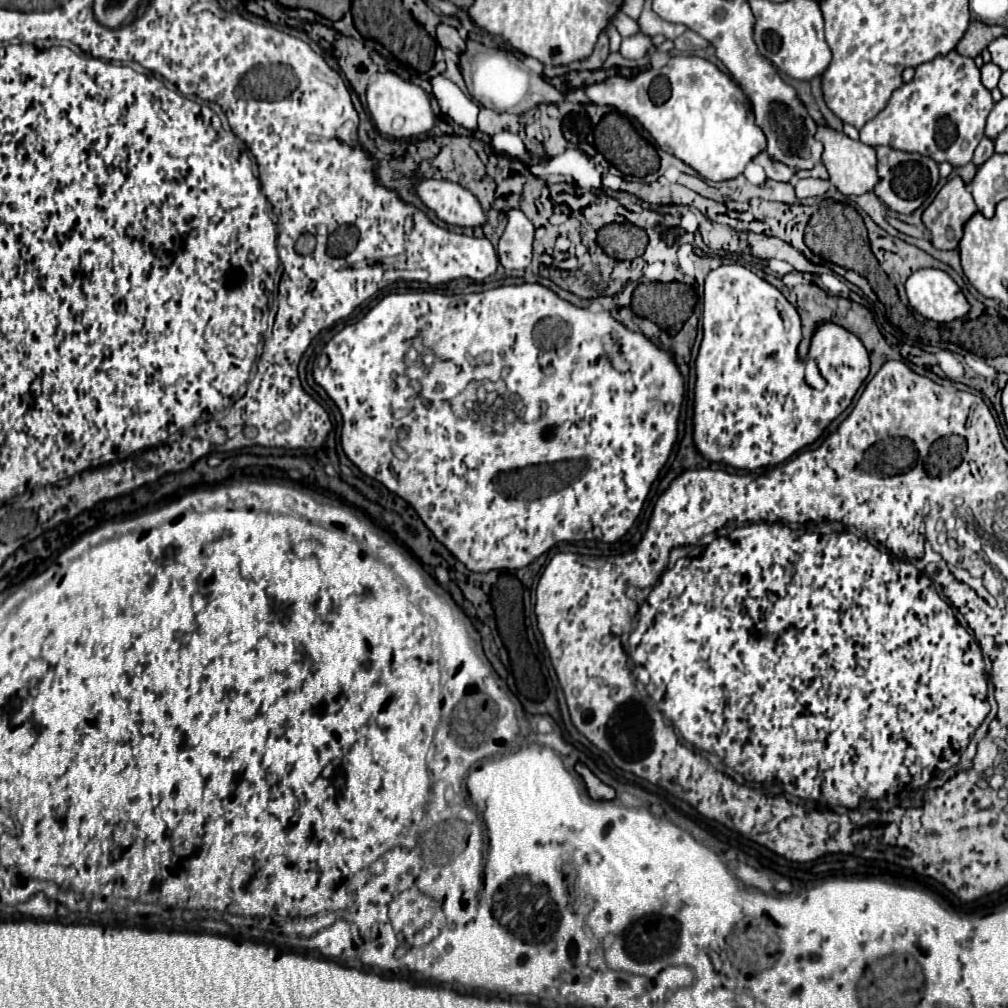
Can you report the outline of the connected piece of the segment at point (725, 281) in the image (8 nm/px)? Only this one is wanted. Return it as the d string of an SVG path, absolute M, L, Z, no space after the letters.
M725 264L709 272L703 292L703 340L695 360L693 400L693 442L705 460L723 462L743 470L781 464L803 446L815 442L829 422L851 404L855 392L869 374L869 356L863 342L837 324L819 326L817 334L813 336L807 360L815 359L817 362L819 374L827 382L823 390L813 390L807 386L804 373L789 373L789 370L803 370L805 364L797 354L799 342L799 312L775 286L739 264Z

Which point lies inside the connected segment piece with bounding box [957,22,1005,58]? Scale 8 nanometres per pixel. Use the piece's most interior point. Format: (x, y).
(979, 36)

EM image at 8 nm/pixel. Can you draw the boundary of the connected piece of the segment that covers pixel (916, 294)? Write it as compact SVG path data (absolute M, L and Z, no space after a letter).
M939 268L915 270L905 282L905 292L915 312L940 324L963 318L969 312L969 302L955 280Z

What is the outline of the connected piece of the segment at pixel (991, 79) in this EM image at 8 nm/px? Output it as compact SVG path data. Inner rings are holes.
M993 62L985 64L981 68L981 82L987 90L993 90L997 88L997 82L999 82L999 76L1001 76L1001 70L997 70L997 66L993 66Z

